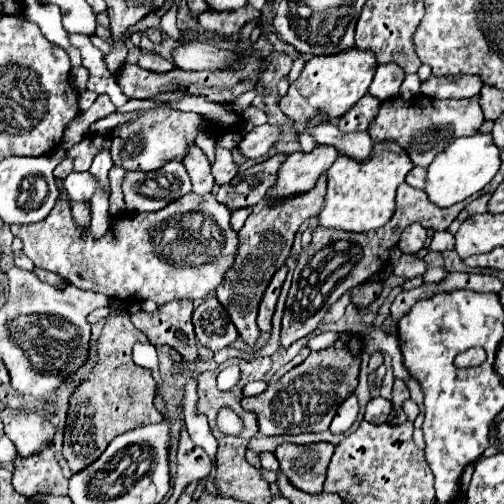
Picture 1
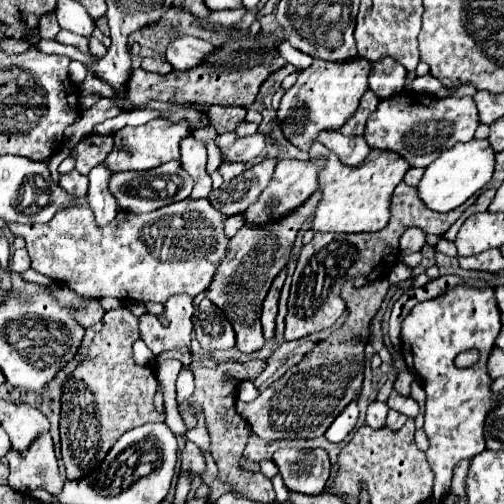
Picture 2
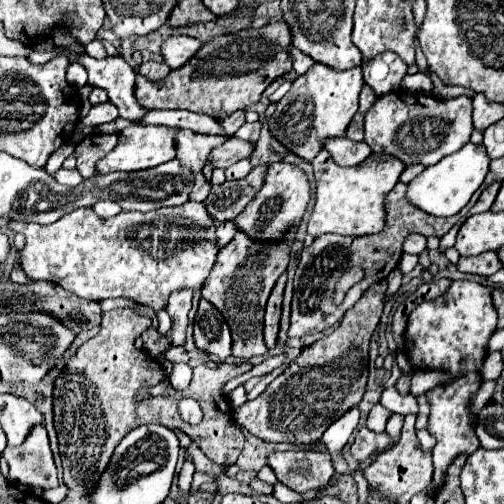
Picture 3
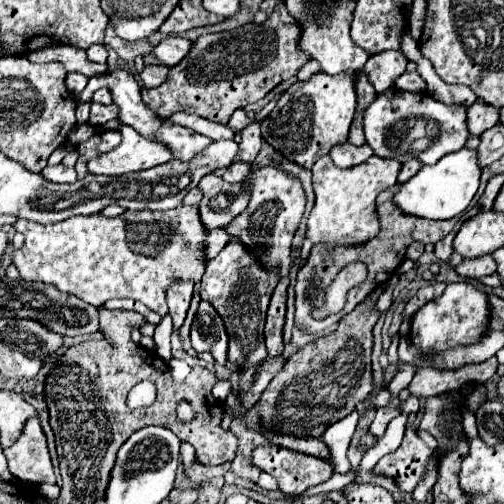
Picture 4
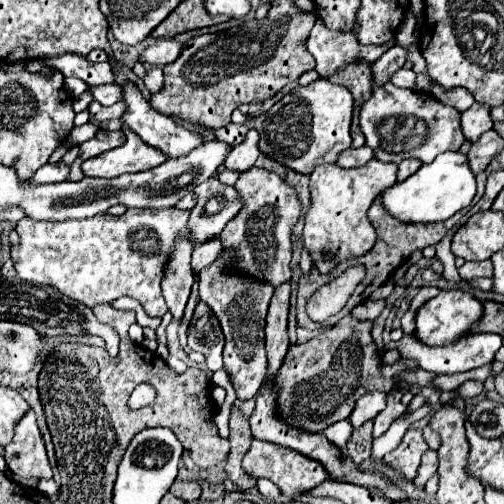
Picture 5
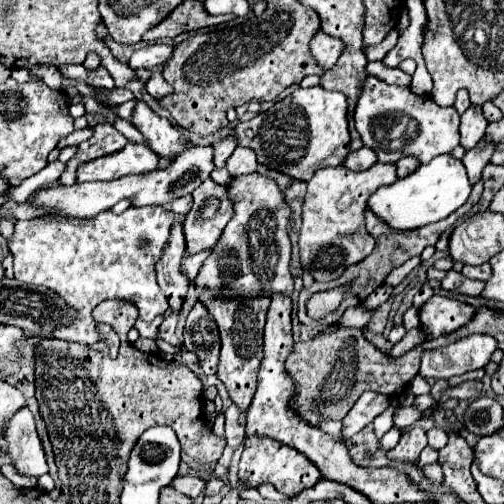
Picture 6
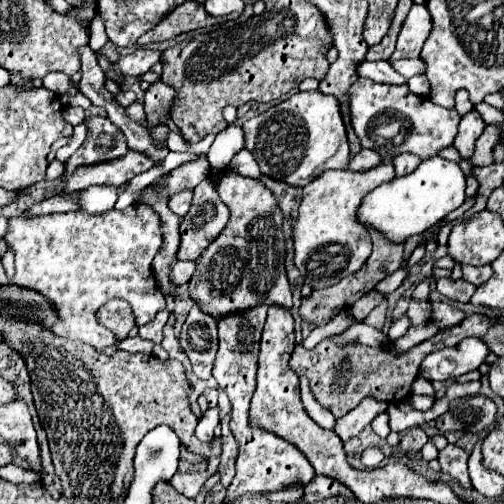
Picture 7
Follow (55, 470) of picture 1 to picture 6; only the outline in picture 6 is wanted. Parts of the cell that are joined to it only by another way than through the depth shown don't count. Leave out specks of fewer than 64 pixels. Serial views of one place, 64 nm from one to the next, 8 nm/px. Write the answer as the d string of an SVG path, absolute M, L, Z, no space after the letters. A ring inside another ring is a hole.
M28 406L20 408L4 426L4 440L8 442L8 454L20 474L42 476L48 472L42 442L36 434L34 418Z

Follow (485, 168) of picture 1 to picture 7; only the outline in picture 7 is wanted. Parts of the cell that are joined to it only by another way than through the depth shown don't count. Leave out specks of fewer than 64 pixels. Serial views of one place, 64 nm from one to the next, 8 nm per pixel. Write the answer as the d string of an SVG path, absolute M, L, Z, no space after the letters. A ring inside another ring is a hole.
M432 156L428 160L422 160L420 166L412 174L396 176L390 182L380 184L372 192L368 192L362 204L358 206L356 220L364 228L378 230L388 242L402 244L410 236L426 232L446 214L462 206L464 188L466 188L466 178L460 166L440 156Z

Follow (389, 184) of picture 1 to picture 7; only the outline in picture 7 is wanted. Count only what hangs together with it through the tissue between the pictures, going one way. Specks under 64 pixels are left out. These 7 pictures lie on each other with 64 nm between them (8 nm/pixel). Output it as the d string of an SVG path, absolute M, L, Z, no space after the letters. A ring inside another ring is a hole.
M380 164L368 172L324 172L324 176L318 176L316 180L312 180L312 184L306 184L302 188L298 218L292 224L292 242L294 264L300 270L304 284L308 284L312 290L328 288L362 268L364 260L368 260L372 252L372 240L366 228L360 228L360 224L356 224L356 208L368 192L392 178L392 164ZM332 244L340 244L344 250L324 250Z

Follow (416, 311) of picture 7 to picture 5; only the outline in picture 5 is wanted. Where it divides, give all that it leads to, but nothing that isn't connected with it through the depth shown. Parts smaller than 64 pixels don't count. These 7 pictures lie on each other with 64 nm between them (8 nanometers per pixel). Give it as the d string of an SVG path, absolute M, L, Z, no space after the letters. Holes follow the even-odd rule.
M407 311L401 319L401 327L404 331L404 336L396 348L400 350L402 358L408 358L420 364L422 370L434 374L434 376L442 376L442 374L458 374L458 372L468 372L474 368L480 368L484 364L490 364L494 360L496 350L502 346L500 336L496 334L468 334L448 346L426 346L420 340L416 340L413 335L412 327L415 326L415 313ZM418 344L418 346L416 346ZM422 344L422 346L420 346Z

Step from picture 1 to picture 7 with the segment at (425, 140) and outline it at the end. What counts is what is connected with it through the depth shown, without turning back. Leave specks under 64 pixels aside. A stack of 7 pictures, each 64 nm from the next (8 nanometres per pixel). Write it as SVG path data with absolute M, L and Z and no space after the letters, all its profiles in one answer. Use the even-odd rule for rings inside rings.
M368 78L356 80L348 90L350 124L360 138L362 148L376 150L384 162L390 162L402 152L412 152L422 160L436 156L442 148L448 148L456 136L460 116L456 110L436 106L430 98L416 96L406 84L378 84Z

